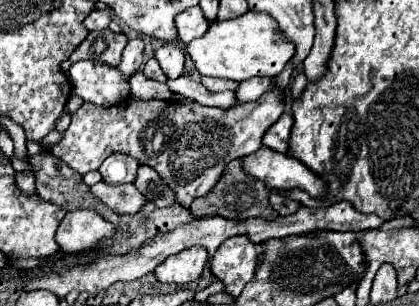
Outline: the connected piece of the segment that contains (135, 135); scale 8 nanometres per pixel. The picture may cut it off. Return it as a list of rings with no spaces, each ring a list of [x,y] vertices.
[[[275,83],[269,93],[253,103],[239,103],[227,109],[221,107],[207,107],[197,101],[193,103],[175,103],[175,101],[161,101],[161,99],[127,99],[119,105],[93,105],[83,103],[77,113],[71,117],[71,125],[63,133],[63,139],[51,147],[51,153],[67,163],[77,173],[85,175],[101,167],[101,163],[113,153],[125,153],[137,159],[141,165],[153,167],[165,185],[175,193],[175,203],[189,207],[195,197],[209,193],[209,189],[219,181],[225,165],[233,159],[247,157],[261,147],[261,137],[273,125],[285,109],[285,95]]]

